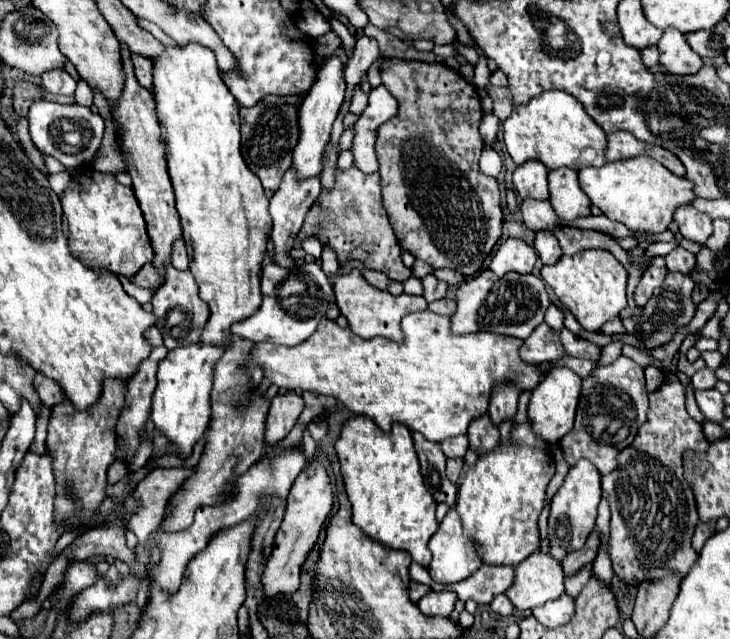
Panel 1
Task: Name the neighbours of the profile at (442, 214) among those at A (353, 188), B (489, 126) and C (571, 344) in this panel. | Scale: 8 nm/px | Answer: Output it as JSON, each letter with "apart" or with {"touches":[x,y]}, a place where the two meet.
{"A":{"touches":[387,213]},"B":{"touches":[479,131]},"C":"apart"}

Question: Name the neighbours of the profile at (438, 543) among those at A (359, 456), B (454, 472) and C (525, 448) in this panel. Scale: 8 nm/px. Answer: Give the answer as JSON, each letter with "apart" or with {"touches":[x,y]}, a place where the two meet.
{"A":{"touches":[428,546]},"B":"apart","C":{"touches":[468,536]}}

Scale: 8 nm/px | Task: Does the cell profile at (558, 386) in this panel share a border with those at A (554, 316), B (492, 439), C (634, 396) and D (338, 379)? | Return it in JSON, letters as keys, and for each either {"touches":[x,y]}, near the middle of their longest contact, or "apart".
{"A":"apart","B":"apart","C":{"touches":[575,411]},"D":{"touches":[538,382]}}

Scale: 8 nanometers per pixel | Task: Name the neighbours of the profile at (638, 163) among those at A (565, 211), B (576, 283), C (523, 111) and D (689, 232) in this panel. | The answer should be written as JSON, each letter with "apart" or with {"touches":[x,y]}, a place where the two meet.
{"A":{"touches":[582,189]},"B":"apart","C":{"touches":[592,165]},"D":{"touches":[679,206]}}

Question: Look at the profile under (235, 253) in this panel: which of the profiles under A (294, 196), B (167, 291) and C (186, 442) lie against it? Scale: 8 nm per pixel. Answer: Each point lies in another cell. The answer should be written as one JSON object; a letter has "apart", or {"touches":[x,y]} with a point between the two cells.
{"A":{"touches":[270,217]},"B":{"touches":[201,299]},"C":{"touches":[212,344]}}

